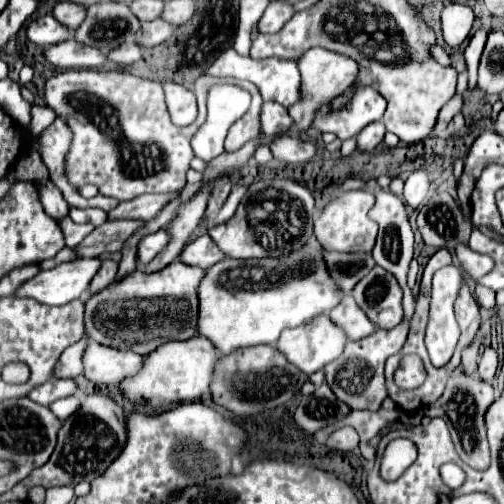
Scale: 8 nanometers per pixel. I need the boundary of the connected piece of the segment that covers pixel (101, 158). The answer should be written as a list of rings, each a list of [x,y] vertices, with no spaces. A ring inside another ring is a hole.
[[[67,70],[49,78],[45,84],[45,102],[73,128],[69,178],[75,188],[91,182],[99,186],[99,194],[117,198],[119,202],[147,192],[179,192],[185,186],[185,174],[193,158],[189,140],[205,120],[205,96],[213,82],[219,82],[219,78],[201,76],[195,82],[199,116],[191,126],[179,128],[167,114],[163,88],[157,80],[145,80],[129,72],[99,70]]]

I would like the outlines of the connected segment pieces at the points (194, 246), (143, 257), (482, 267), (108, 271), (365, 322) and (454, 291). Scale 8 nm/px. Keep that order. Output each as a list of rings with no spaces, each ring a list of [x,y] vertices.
[[[209,234],[199,236],[191,244],[187,244],[181,252],[181,262],[191,264],[191,266],[201,266],[201,268],[211,268],[213,264],[221,262],[223,258],[227,258],[227,256],[217,248],[217,244],[213,244]]]
[[[157,230],[153,236],[145,236],[145,240],[141,240],[141,248],[137,250],[139,268],[143,268],[143,264],[151,262],[165,248],[165,244],[169,244],[169,240],[171,240],[171,236],[167,230]]]
[[[459,244],[459,248],[455,248],[455,256],[457,256],[461,268],[465,270],[465,274],[475,280],[485,276],[493,268],[493,258],[473,252],[467,244]]]
[[[103,260],[101,270],[99,270],[97,276],[91,280],[89,296],[93,296],[93,294],[101,292],[103,288],[107,288],[107,286],[115,280],[115,274],[117,274],[117,262],[113,262],[113,260]]]
[[[345,296],[345,300],[337,308],[333,308],[331,320],[345,330],[349,340],[363,340],[377,332],[377,326],[365,316],[365,312],[351,296]]]
[[[455,265],[441,268],[433,274],[433,296],[431,296],[431,312],[427,324],[427,350],[433,366],[445,366],[455,352],[459,340],[459,324],[455,318],[454,304],[464,278],[462,269]]]

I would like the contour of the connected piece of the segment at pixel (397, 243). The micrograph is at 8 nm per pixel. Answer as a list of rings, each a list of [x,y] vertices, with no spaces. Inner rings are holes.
[[[379,192],[377,194],[377,202],[369,214],[377,224],[379,224],[379,236],[377,236],[377,244],[373,248],[373,258],[375,262],[385,268],[387,272],[393,272],[401,284],[401,288],[407,286],[407,272],[409,272],[409,262],[413,258],[413,232],[409,226],[409,216],[407,216],[407,208],[405,202],[395,196],[393,192]]]

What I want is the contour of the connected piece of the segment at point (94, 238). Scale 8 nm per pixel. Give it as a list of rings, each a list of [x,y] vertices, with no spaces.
[[[129,220],[105,222],[97,226],[75,250],[79,256],[103,256],[109,252],[119,252],[121,244],[125,244],[129,232],[133,232],[137,224],[143,222],[129,222]]]

